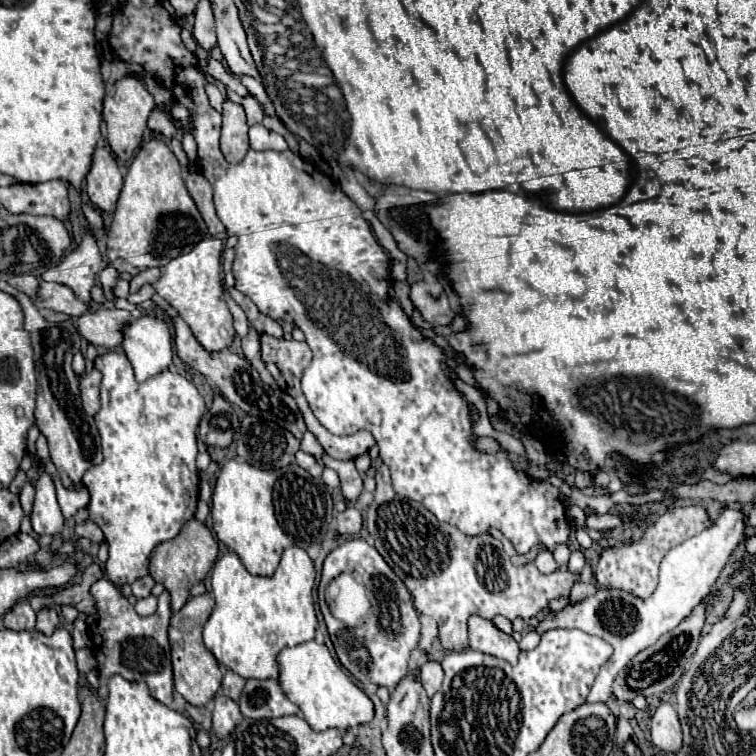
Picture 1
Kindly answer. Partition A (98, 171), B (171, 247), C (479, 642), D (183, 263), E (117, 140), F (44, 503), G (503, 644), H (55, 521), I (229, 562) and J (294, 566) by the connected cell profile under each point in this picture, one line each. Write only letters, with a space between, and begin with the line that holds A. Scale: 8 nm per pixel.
A
B
C G
D
E
F H
I J

